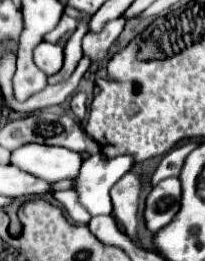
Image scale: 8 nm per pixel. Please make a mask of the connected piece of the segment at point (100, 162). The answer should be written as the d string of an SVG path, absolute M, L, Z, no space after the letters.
M103 153L91 155L75 179L79 201L91 215L109 215L112 211L110 190L125 173L131 171L135 159L131 155L117 155L113 159Z

